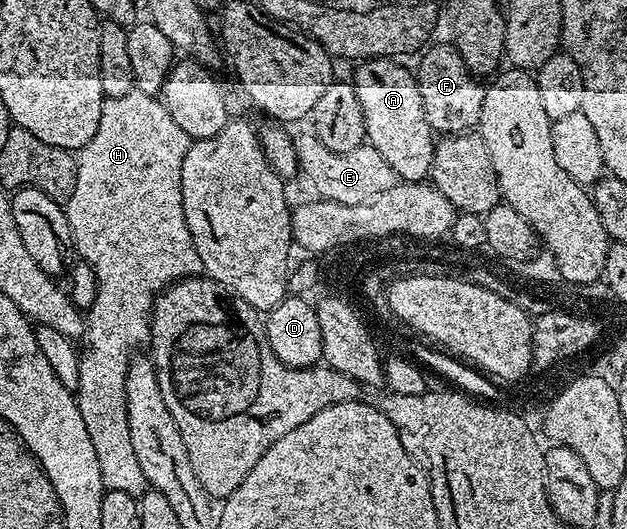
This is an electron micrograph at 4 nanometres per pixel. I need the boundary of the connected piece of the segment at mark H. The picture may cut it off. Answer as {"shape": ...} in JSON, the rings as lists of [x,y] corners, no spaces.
{"shape":[[[133,89],[125,92],[125,96],[104,98],[97,136],[78,151],[77,188],[73,188],[73,196],[65,203],[74,253],[88,262],[97,276],[97,300],[93,300],[85,314],[87,347],[82,347],[79,355],[77,401],[89,440],[93,440],[93,452],[97,452],[97,464],[101,464],[101,480],[108,490],[135,494],[145,486],[137,455],[133,453],[133,440],[129,440],[125,376],[133,355],[142,347],[139,345],[151,341],[151,310],[155,300],[172,282],[203,274],[201,256],[193,248],[181,200],[181,164],[192,141],[173,121],[173,116],[169,116],[162,101],[152,94]]]}

